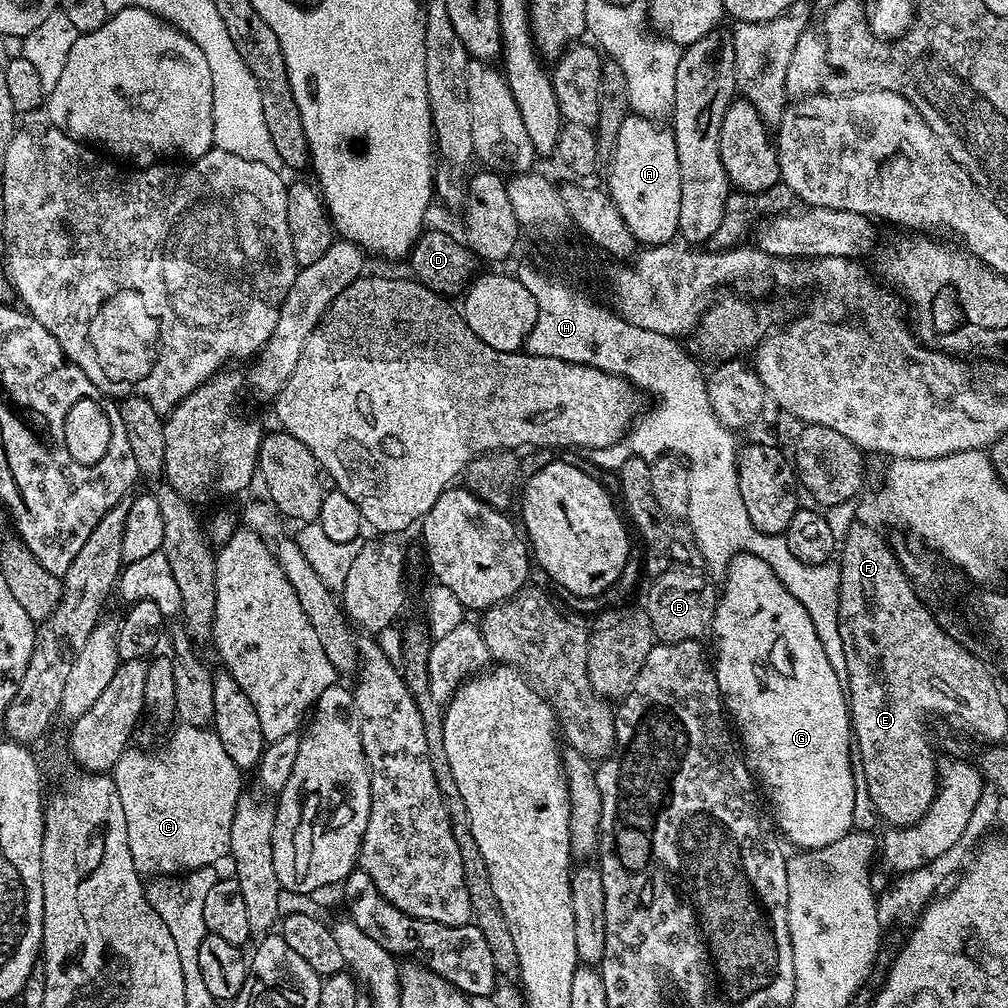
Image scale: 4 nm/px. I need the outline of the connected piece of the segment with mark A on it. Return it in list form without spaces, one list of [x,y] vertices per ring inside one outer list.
[[[630,114],[622,122],[622,130],[618,130],[618,142],[612,151],[612,158],[607,165],[608,186],[606,192],[611,196],[618,214],[626,222],[630,234],[644,246],[667,244],[677,239],[680,227],[678,226],[678,210],[682,206],[682,182],[678,170],[678,150],[672,137],[671,127],[665,126],[655,119]]]

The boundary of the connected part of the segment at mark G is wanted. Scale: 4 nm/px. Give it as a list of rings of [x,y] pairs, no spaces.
[[[749,552],[739,553],[733,556],[723,576],[724,589],[719,589],[710,629],[710,636],[716,639],[714,667],[718,690],[725,698],[728,712],[742,726],[750,766],[760,775],[763,791],[776,807],[774,820],[783,839],[797,844],[800,850],[822,850],[853,831],[854,765],[850,762],[853,734],[845,685],[826,659],[826,650],[818,642],[810,614],[782,586],[762,558]]]

